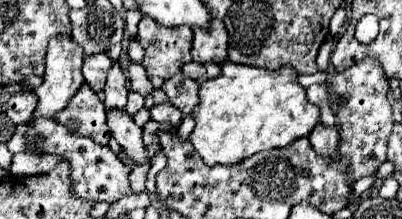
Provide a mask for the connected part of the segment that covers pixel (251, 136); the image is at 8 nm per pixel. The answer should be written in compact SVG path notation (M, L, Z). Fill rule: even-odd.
M223 61L223 75L203 81L199 103L191 117L195 129L189 135L191 145L205 165L235 165L257 151L287 147L299 137L307 137L319 121L317 105L309 103L305 89L297 83L297 71L283 67L277 71L247 67Z

